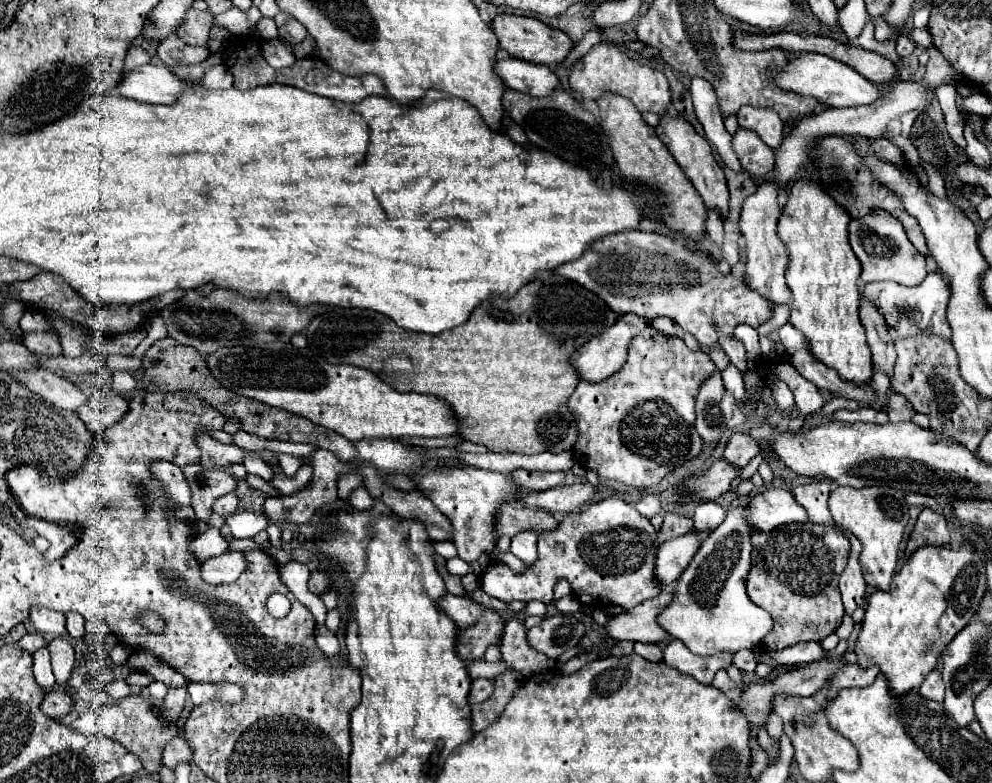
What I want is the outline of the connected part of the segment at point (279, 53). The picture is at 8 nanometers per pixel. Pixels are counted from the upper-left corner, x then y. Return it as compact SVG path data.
M272 39L272 41L264 41L262 43L262 57L266 59L266 63L274 69L284 69L294 65L296 57L292 55L292 51L280 41L280 39Z

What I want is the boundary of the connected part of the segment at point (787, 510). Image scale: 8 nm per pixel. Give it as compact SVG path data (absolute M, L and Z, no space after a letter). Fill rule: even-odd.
M768 487L748 503L750 525L758 531L772 531L784 523L808 521L802 505L796 503L790 491Z

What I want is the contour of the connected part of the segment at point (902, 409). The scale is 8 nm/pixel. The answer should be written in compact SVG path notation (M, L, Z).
M890 385L890 389L888 389L888 417L890 423L898 423L902 421L912 421L912 417L914 417L914 409L912 409L912 405L910 405L910 401L906 399L906 397L902 397L900 393L896 393L894 389L892 389L892 385Z

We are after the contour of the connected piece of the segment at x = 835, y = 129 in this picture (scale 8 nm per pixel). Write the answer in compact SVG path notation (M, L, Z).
M930 47L928 49L930 59L926 65L926 73L922 79L918 81L898 81L894 85L892 91L888 91L882 101L876 101L874 105L864 105L864 107L850 107L850 109L826 109L818 115L810 115L804 117L802 121L798 121L794 125L794 129L790 129L790 135L782 141L780 149L776 151L776 179L790 179L796 175L798 167L806 161L806 151L812 147L812 143L820 137L826 135L842 135L842 137L852 137L852 135L862 135L868 139L890 139L894 145L900 147L900 151L904 153L906 161L916 167L920 165L920 157L918 151L914 149L912 137L910 137L910 129L914 125L914 121L918 119L918 115L924 111L926 101L928 101L928 91L936 89L940 85L956 85L956 81L960 79L958 73L954 73L954 69L950 69L950 63L942 57L942 53L938 53L938 49Z

